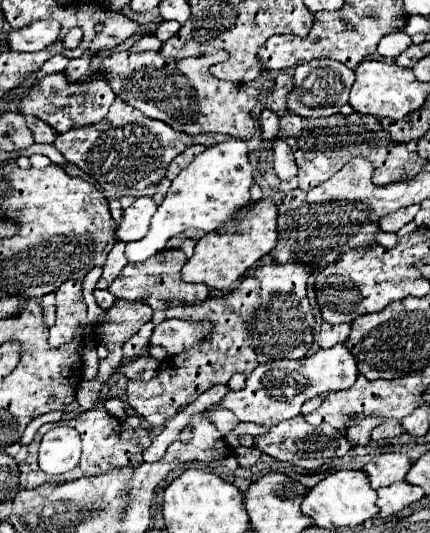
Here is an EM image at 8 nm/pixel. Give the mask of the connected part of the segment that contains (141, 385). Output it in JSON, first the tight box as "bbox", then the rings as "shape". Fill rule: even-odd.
{"bbox":[126,260,314,426],"shape":[[[268,260],[254,268],[232,292],[214,296],[202,304],[174,306],[156,310],[152,322],[160,324],[168,318],[186,322],[212,322],[212,332],[198,346],[192,346],[176,356],[166,358],[152,380],[128,380],[126,400],[138,416],[148,420],[152,426],[160,426],[192,404],[202,392],[216,384],[228,384],[236,374],[250,374],[256,366],[272,362],[276,358],[300,360],[312,346],[314,314],[306,296],[306,282],[314,268],[300,262],[274,262]]]}

